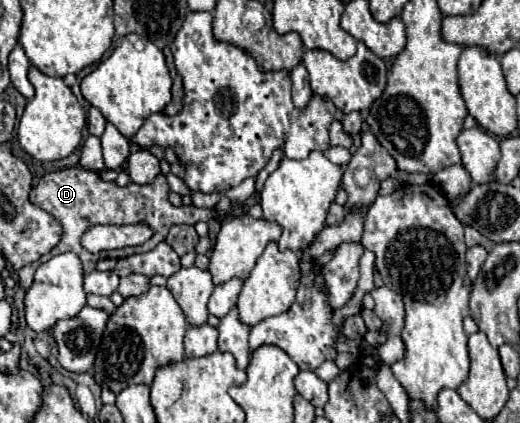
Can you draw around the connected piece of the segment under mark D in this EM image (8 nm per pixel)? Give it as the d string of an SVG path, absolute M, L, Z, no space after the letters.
M75 166L75 168L65 168L65 170L57 170L57 172L51 172L51 174L45 174L37 186L31 190L29 194L29 200L31 204L39 206L41 210L49 212L51 216L55 216L63 228L63 236L59 240L59 244L45 256L41 256L37 262L31 262L27 266L23 266L19 270L19 286L21 288L29 288L31 282L33 282L33 274L37 270L39 264L47 262L51 256L57 256L57 254L63 254L63 252L73 252L79 256L79 260L83 262L83 272L89 274L93 268L95 268L95 254L87 252L83 246L81 246L81 236L85 234L85 230L89 230L91 226L95 224L135 224L135 222L147 222L151 224L155 236L145 244L145 246L139 246L139 248L123 248L123 250L115 250L115 252L103 252L101 256L103 258L125 258L125 256L131 256L131 254L139 254L139 252L149 252L153 250L159 242L165 240L167 232L171 226L175 224L197 224L197 222L209 222L211 218L219 220L219 222L227 222L231 218L237 218L237 216L243 216L247 214L247 210L257 204L257 194L251 194L245 202L231 202L231 210L225 214L225 216L219 216L217 214L217 208L197 208L197 206L173 206L169 202L169 184L165 180L163 174L159 174L151 184L147 186L139 186L139 184L129 184L125 188L117 186L115 182L105 182L97 172L91 172L91 170L85 170L81 166Z

